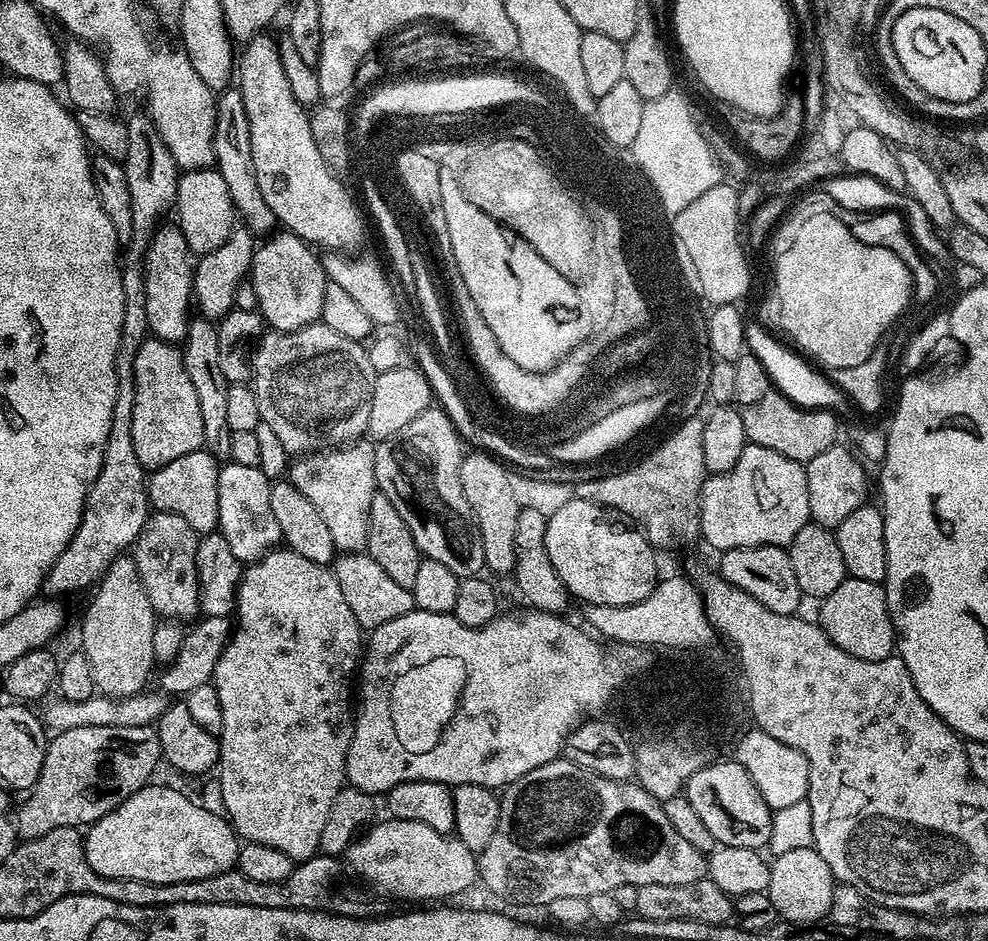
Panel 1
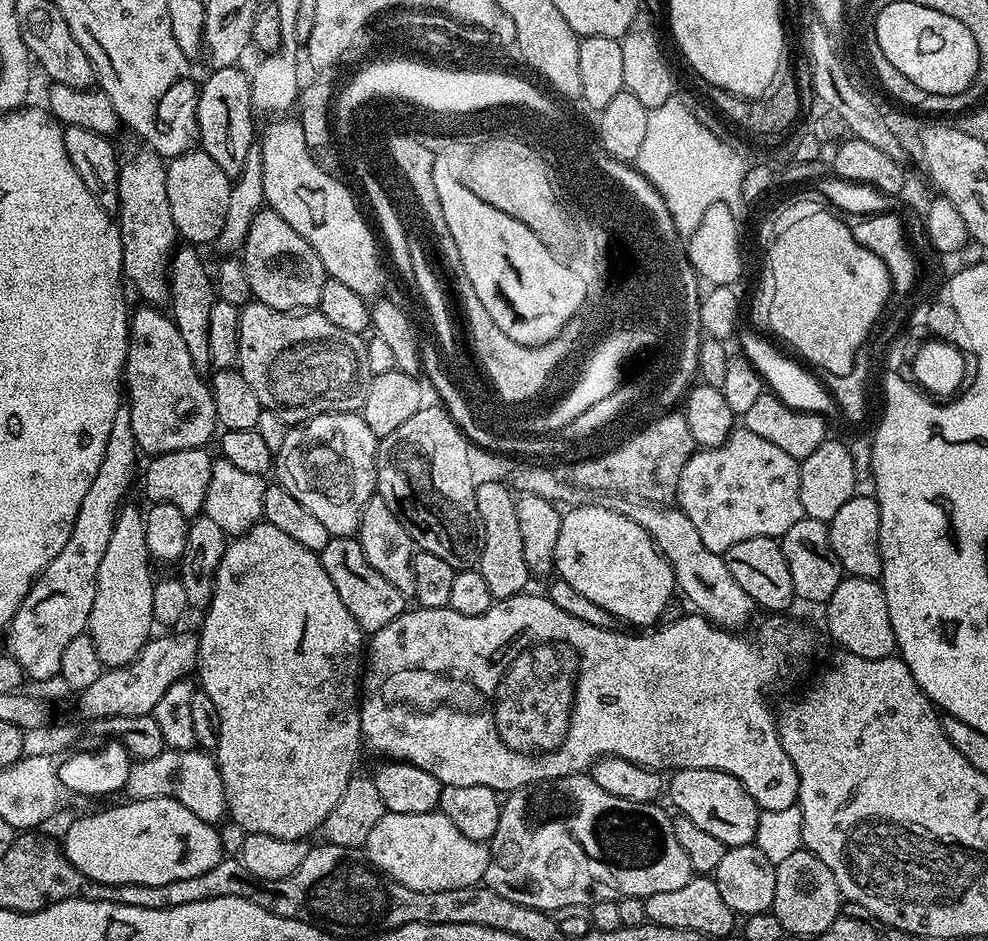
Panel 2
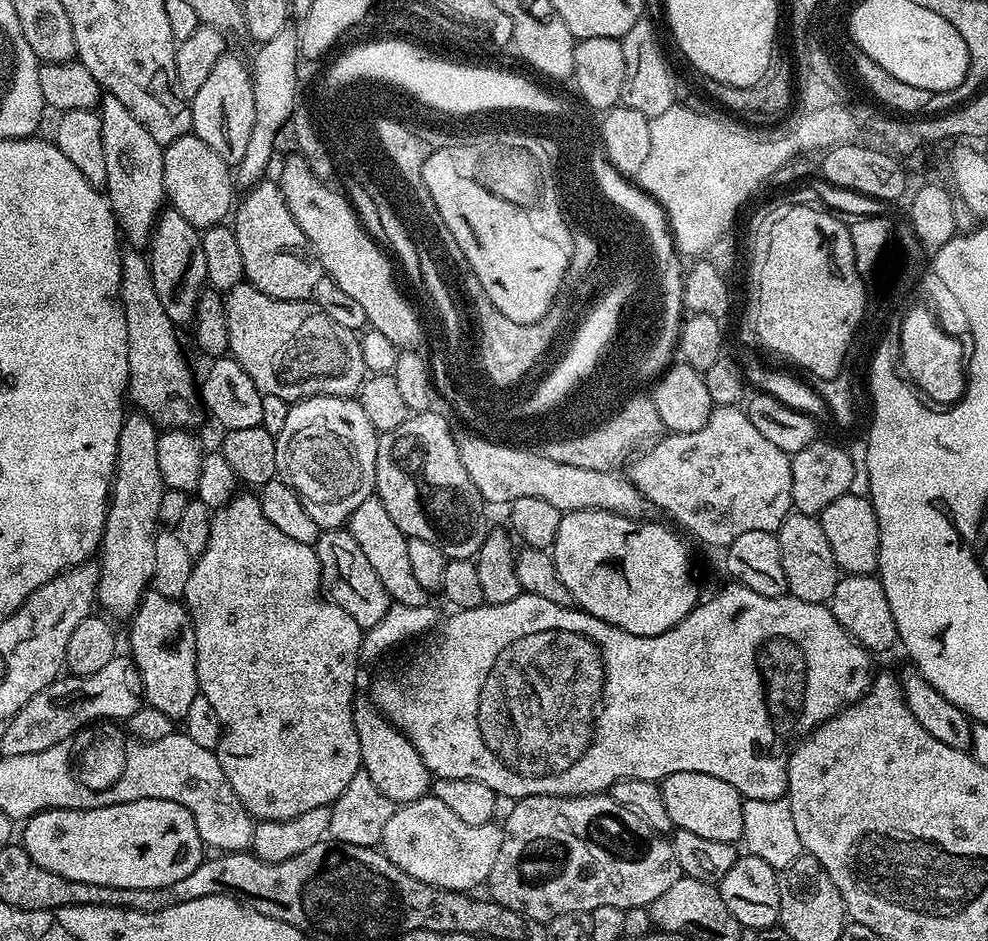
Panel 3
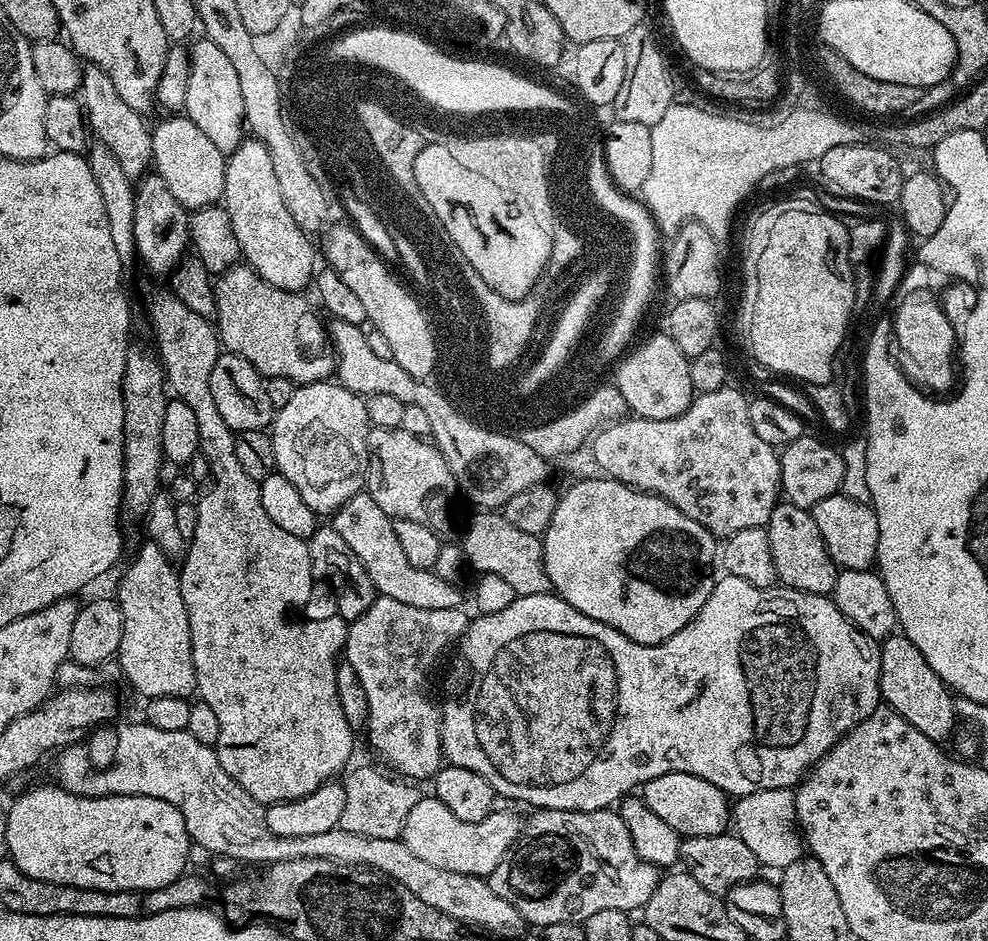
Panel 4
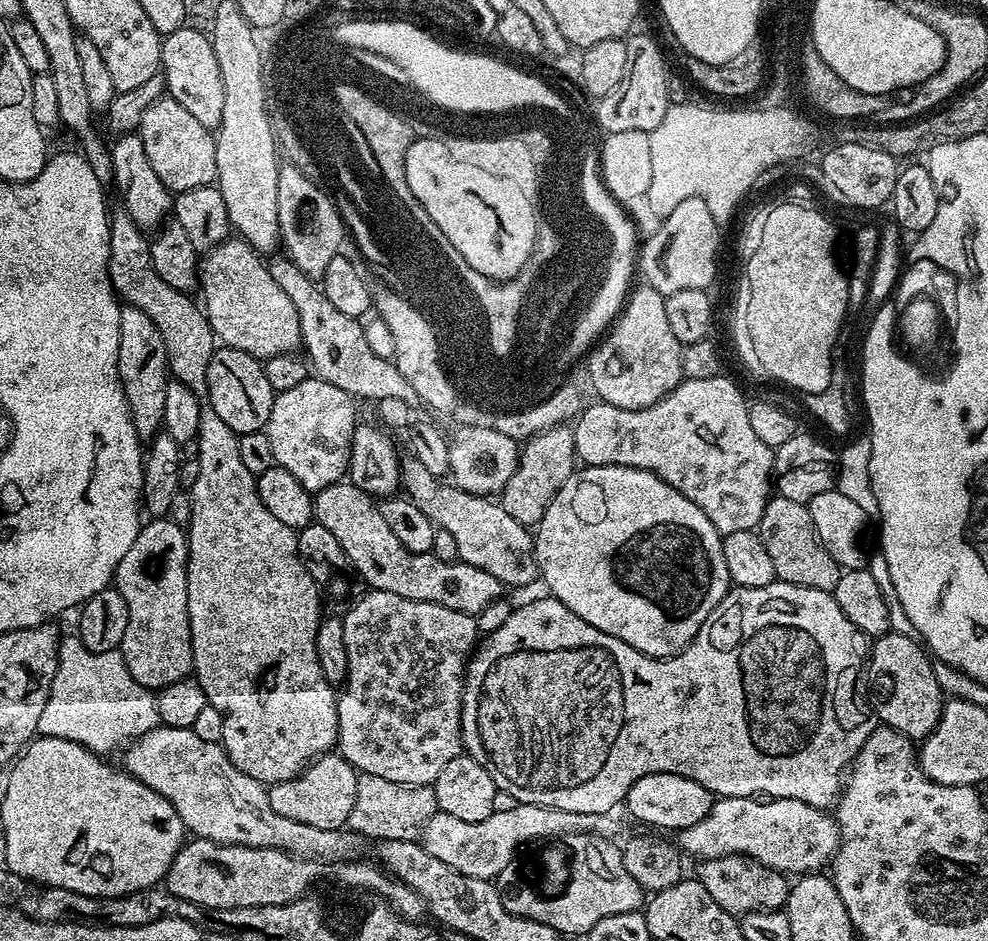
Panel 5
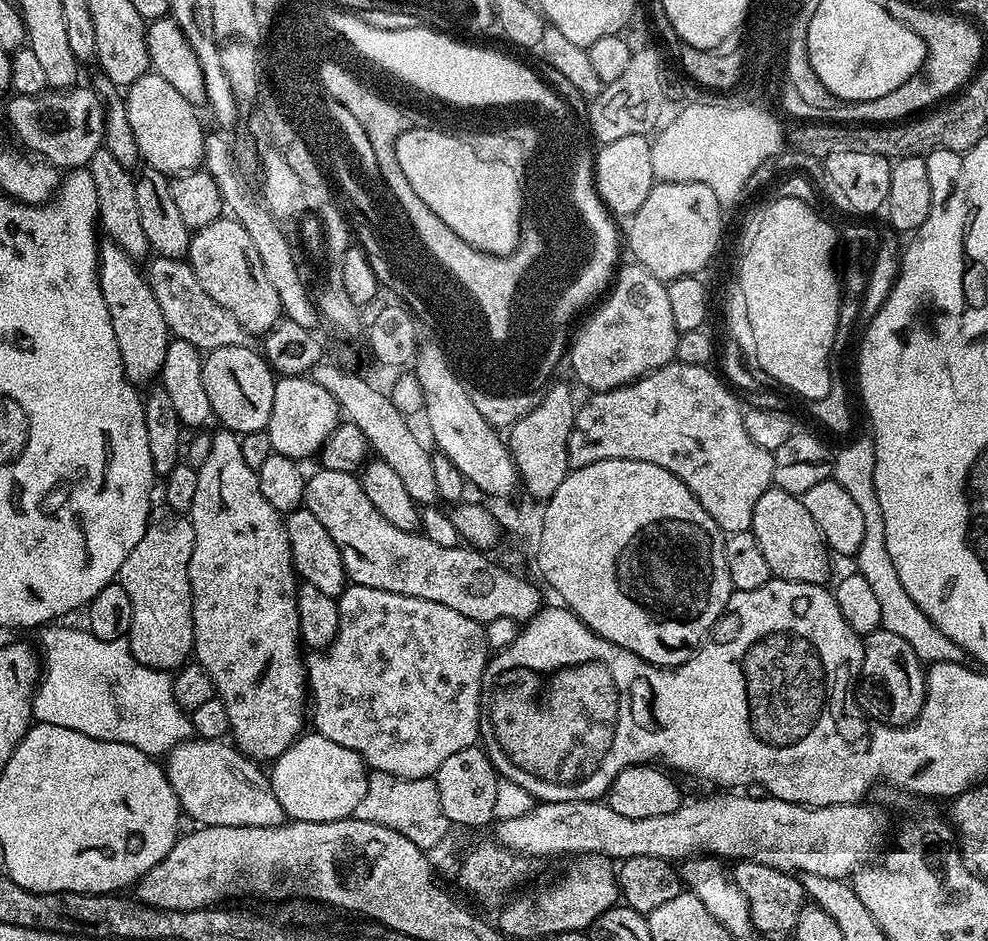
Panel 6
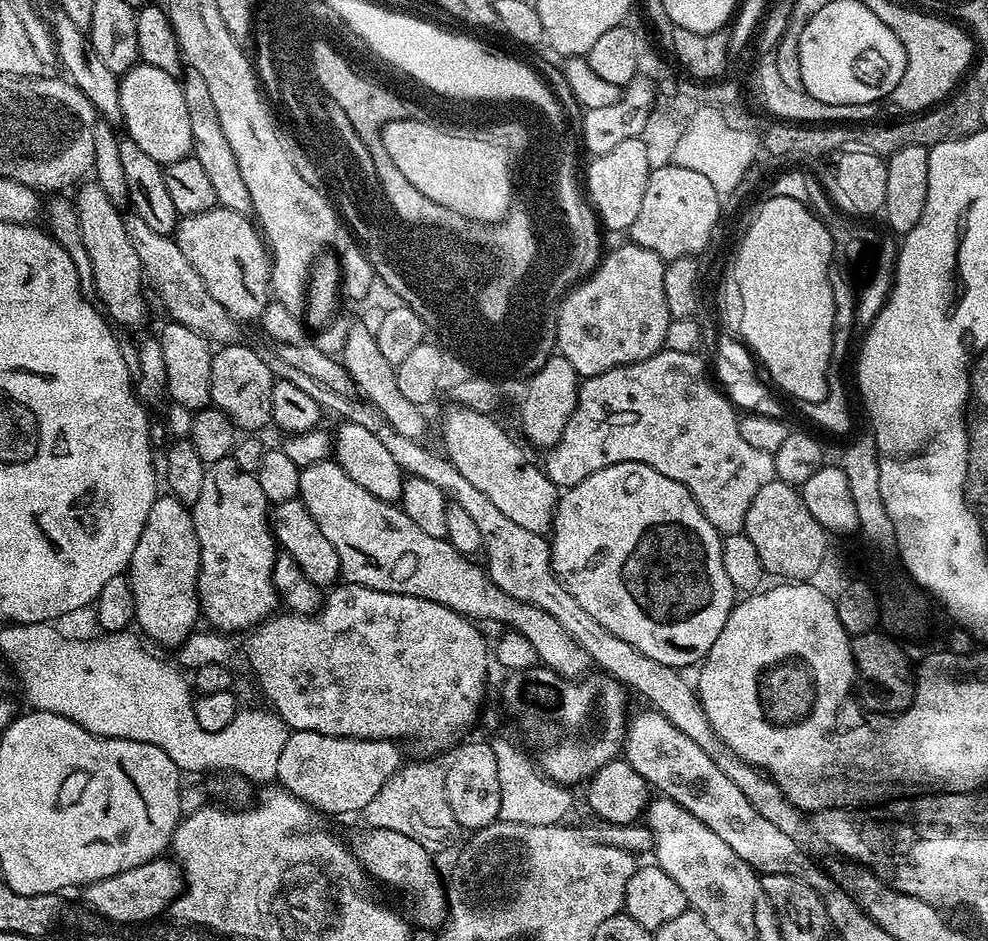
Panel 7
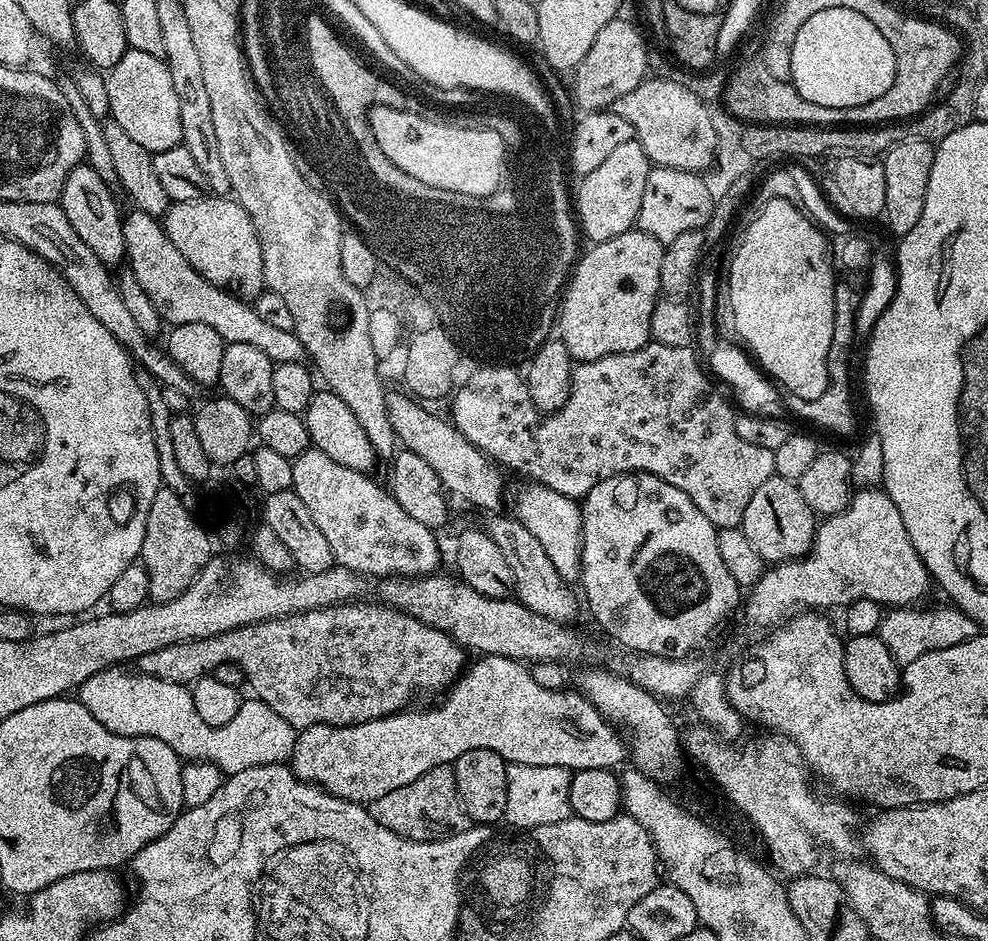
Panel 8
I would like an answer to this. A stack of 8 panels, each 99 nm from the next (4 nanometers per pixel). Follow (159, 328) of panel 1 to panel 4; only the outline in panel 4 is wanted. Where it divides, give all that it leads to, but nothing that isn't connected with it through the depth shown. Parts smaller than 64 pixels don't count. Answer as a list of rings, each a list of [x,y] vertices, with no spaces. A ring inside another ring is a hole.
[[[85,63],[83,69],[78,96],[83,103],[91,135],[110,149],[128,176],[143,177],[152,164],[152,134],[149,125],[144,125],[145,117],[126,106],[106,70],[90,63]]]

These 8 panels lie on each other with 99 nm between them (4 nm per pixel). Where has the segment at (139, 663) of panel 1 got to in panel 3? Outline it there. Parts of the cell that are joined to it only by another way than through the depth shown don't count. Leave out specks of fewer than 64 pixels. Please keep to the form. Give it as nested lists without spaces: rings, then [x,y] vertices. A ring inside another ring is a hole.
[[[143,410],[129,411],[118,434],[116,471],[112,474],[104,537],[99,546],[100,577],[96,598],[109,617],[117,616],[124,621],[138,610],[154,574],[154,542],[160,520],[158,506],[162,506],[162,494],[166,491],[162,472],[158,470],[159,437],[158,426]]]

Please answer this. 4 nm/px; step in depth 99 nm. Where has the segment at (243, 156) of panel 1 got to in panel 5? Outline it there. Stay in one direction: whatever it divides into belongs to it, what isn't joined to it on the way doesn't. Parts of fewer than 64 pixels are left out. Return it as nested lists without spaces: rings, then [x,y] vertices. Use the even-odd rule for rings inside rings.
[[[191,26],[174,30],[174,34],[163,37],[160,62],[167,95],[177,100],[193,118],[198,118],[202,126],[206,126],[209,130],[219,129],[222,122],[222,108],[226,106],[226,90],[224,75],[214,54],[211,39]]]

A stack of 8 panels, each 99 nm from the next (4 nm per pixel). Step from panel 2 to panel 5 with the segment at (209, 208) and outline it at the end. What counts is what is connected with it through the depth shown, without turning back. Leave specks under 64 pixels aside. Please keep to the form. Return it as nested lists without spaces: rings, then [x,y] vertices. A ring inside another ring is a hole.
[[[165,98],[154,102],[146,114],[142,114],[138,135],[142,138],[142,146],[146,146],[146,158],[150,158],[150,166],[162,178],[162,182],[168,191],[175,194],[194,190],[198,186],[216,184],[216,138],[215,135],[198,118],[193,118],[177,100]]]

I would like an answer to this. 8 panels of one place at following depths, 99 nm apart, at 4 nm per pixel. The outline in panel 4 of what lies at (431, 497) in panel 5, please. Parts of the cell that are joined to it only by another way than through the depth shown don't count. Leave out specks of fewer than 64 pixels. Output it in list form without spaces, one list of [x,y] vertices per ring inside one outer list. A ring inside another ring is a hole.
[[[480,510],[468,524],[464,532],[462,547],[469,565],[477,568],[477,573],[494,574],[509,584],[517,596],[552,592],[553,586],[544,569],[544,545],[541,537],[525,534],[518,526],[510,526],[510,522],[499,511]]]

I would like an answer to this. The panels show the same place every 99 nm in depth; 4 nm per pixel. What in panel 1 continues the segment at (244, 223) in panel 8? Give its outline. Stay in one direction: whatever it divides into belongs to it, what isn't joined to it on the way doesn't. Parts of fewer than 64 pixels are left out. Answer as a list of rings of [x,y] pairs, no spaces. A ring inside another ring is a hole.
[[[317,322],[305,328],[299,328],[293,332],[265,331],[259,337],[258,343],[254,348],[250,387],[252,393],[258,398],[258,414],[263,423],[274,426],[274,434],[278,434],[278,438],[282,441],[282,446],[290,454],[300,454],[305,450],[315,449],[317,446],[340,446],[345,442],[355,442],[361,439],[368,431],[368,423],[370,422],[370,398],[374,394],[375,381],[376,371],[374,370],[374,366],[370,366],[370,354],[368,353],[367,347],[361,341],[342,338],[342,334],[336,333],[335,330],[330,330],[330,326],[326,326],[323,322]]]

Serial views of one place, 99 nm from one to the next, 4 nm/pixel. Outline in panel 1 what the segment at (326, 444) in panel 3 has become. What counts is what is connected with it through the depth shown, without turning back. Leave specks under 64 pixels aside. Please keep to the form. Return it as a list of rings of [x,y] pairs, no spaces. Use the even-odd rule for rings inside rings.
[[[361,438],[343,446],[308,450],[291,461],[286,478],[316,507],[334,537],[337,553],[364,552],[368,547],[368,511],[377,492],[374,474],[374,444]]]

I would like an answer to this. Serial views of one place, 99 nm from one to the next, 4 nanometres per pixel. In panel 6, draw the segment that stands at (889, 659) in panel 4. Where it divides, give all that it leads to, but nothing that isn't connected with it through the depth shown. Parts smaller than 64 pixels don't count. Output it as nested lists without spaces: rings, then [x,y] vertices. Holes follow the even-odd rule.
[[[879,627],[866,637],[864,642],[864,660],[858,666],[858,700],[865,713],[879,724],[890,724],[894,728],[911,726],[924,709],[926,691],[926,668],[915,656],[909,642],[898,638],[898,634],[890,634],[890,630]]]

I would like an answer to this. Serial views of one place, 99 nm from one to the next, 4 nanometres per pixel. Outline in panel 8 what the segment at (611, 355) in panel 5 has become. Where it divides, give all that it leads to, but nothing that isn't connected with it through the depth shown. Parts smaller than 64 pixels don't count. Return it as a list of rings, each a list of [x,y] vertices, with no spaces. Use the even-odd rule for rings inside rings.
[[[633,230],[626,234],[618,234],[618,238],[610,238],[601,244],[592,244],[589,252],[577,259],[569,277],[566,287],[562,292],[562,299],[558,304],[558,339],[570,350],[573,361],[585,364],[594,362],[598,358],[606,358],[610,354],[626,354],[646,346],[652,340],[652,316],[656,312],[656,302],[661,299],[660,271],[662,270],[662,258],[664,257],[665,245],[658,238],[639,230]]]

